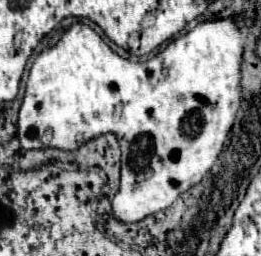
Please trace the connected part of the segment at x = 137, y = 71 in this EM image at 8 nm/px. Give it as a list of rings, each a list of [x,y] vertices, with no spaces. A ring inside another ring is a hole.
[[[215,20],[215,22],[201,22],[197,24],[191,32],[175,38],[165,50],[161,50],[157,56],[153,56],[147,62],[131,62],[121,58],[119,54],[115,54],[105,40],[87,24],[73,24],[63,36],[61,40],[51,46],[47,52],[41,52],[29,72],[29,86],[25,88],[25,98],[19,110],[19,142],[23,148],[61,148],[61,150],[75,150],[79,146],[83,146],[85,142],[89,142],[91,138],[99,138],[105,132],[113,132],[119,140],[121,146],[121,184],[119,184],[119,192],[113,198],[113,216],[123,222],[123,224],[133,224],[133,222],[141,222],[143,218],[157,214],[165,208],[169,208],[179,194],[187,192],[191,186],[199,184],[203,180],[203,176],[211,170],[211,166],[215,164],[217,156],[223,150],[223,144],[231,132],[235,114],[239,110],[241,104],[241,86],[239,86],[239,64],[241,64],[241,54],[243,54],[243,46],[245,46],[245,36],[241,34],[241,28],[235,20]]]

